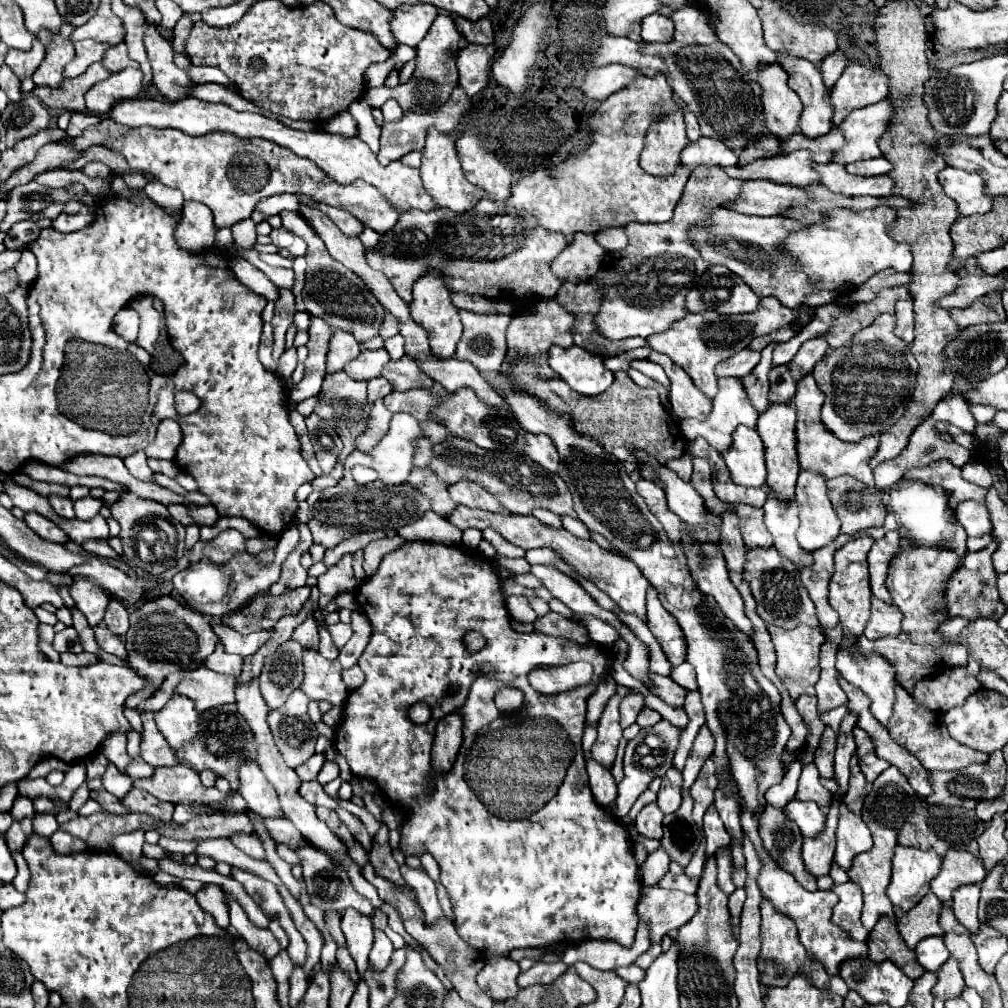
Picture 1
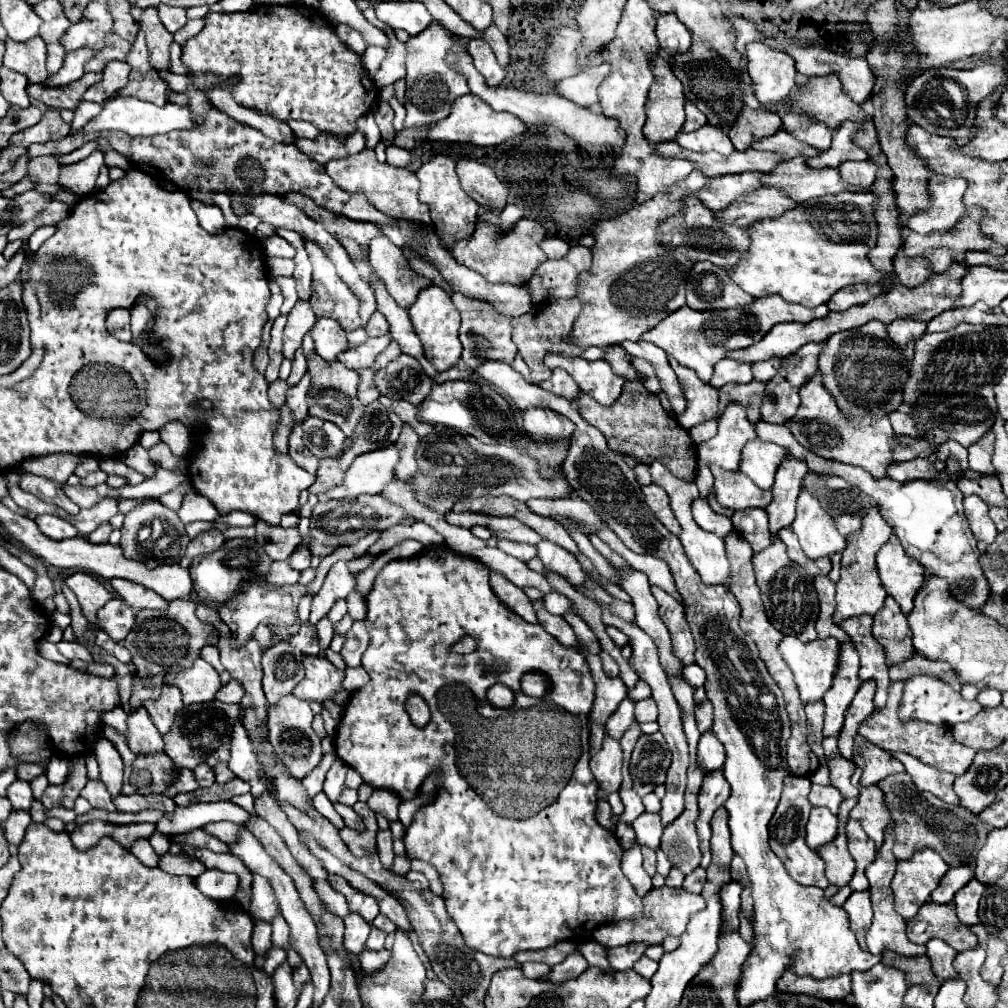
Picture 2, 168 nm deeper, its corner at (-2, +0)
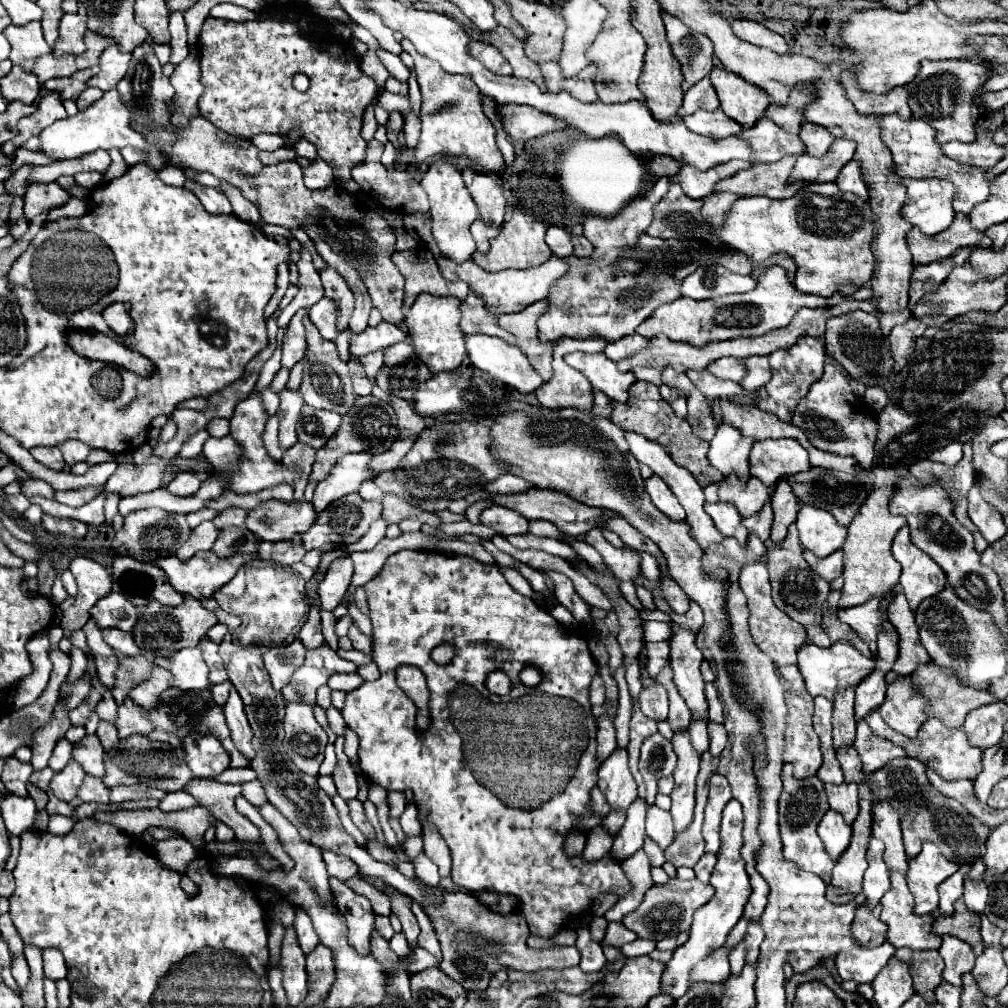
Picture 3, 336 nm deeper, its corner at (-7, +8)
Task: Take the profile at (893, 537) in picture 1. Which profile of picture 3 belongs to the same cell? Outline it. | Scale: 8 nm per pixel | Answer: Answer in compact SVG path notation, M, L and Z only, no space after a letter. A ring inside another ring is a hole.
M904 526L892 544L894 558L902 564L900 586L912 612L916 612L918 604L924 598L936 596L946 586L946 574L942 568L922 550L918 550L908 534L908 526Z

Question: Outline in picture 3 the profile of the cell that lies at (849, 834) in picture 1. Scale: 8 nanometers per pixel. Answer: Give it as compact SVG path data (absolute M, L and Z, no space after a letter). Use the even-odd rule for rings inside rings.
M870 838L870 848L866 854L868 868L864 872L864 884L862 884L868 906L876 906L890 888L890 874L882 860L882 854L884 854L884 842L880 842L878 838Z

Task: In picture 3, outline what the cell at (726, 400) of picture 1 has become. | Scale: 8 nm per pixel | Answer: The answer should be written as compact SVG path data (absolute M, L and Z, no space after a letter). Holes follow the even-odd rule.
M720 424L716 436L710 440L708 460L724 476L736 474L740 478L740 482L746 482L750 478L748 454L752 450L752 444L754 444L754 440L744 438L734 426Z

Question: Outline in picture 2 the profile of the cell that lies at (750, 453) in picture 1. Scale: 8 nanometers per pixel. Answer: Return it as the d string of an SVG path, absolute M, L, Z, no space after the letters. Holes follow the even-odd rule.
M759 438L749 440L741 454L739 470L749 476L759 488L769 490L773 486L773 476L781 460L785 458L785 448L779 448L777 444L763 442Z

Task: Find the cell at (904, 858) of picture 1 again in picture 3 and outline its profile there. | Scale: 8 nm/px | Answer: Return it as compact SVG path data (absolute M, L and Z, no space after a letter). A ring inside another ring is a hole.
M924 842L922 852L908 860L908 888L916 900L916 914L934 914L938 910L938 884L958 870L958 864L944 858L934 842Z

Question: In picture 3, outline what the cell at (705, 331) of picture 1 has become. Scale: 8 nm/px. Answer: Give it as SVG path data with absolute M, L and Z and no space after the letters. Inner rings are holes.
M770 266L764 272L764 276L758 278L758 284L752 292L734 294L734 296L718 296L710 300L676 298L674 302L656 308L656 312L652 312L652 316L644 320L640 328L636 328L636 332L644 338L654 338L658 334L664 334L676 342L704 346L708 342L726 340L726 338L762 336L770 330L786 326L800 308L824 308L824 302L826 300L822 296L798 292L794 286L790 286L784 268Z

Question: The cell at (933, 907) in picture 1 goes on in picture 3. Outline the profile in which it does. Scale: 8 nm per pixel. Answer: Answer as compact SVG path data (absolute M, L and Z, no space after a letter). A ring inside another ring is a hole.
M962 900L954 904L952 916L938 916L932 932L938 936L956 936L964 942L968 942L976 956L984 950L982 936L980 936L980 914L970 912Z

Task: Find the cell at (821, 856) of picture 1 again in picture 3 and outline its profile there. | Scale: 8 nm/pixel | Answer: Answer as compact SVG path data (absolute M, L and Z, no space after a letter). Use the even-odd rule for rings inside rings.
M860 800L860 814L852 824L852 842L848 850L834 864L832 886L856 896L862 892L862 874L868 868L866 850L872 836L872 802Z

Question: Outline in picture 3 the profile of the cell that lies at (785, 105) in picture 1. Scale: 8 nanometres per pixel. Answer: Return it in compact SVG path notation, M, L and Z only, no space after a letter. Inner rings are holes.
M734 20L732 22L732 30L736 32L736 36L740 40L748 40L750 44L756 44L756 46L766 46L778 54L788 54L790 52L790 46L786 44L786 40L768 30L766 26L758 24L758 22L752 22L752 20Z

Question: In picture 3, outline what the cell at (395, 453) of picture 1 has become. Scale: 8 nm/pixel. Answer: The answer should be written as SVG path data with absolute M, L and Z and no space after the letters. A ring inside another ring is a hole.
M368 452L340 456L336 466L328 474L328 478L324 478L314 492L314 498L312 498L314 510L322 512L334 500L338 500L346 494L358 492L358 488L364 480L374 478L368 472L368 462L370 460L372 460L372 454L368 454Z

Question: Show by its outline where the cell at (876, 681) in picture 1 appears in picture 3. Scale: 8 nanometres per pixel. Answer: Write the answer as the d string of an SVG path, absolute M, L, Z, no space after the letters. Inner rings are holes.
M868 600L868 604L858 604L856 608L840 608L838 618L848 624L864 642L868 642L872 654L876 656L876 636L880 632L880 600Z

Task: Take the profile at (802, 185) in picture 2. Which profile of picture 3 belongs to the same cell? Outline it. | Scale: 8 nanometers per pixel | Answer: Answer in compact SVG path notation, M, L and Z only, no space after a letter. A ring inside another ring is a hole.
M784 156L772 164L752 164L748 170L724 178L716 184L716 192L736 192L738 196L768 196L790 198L804 184L786 184L796 156Z

